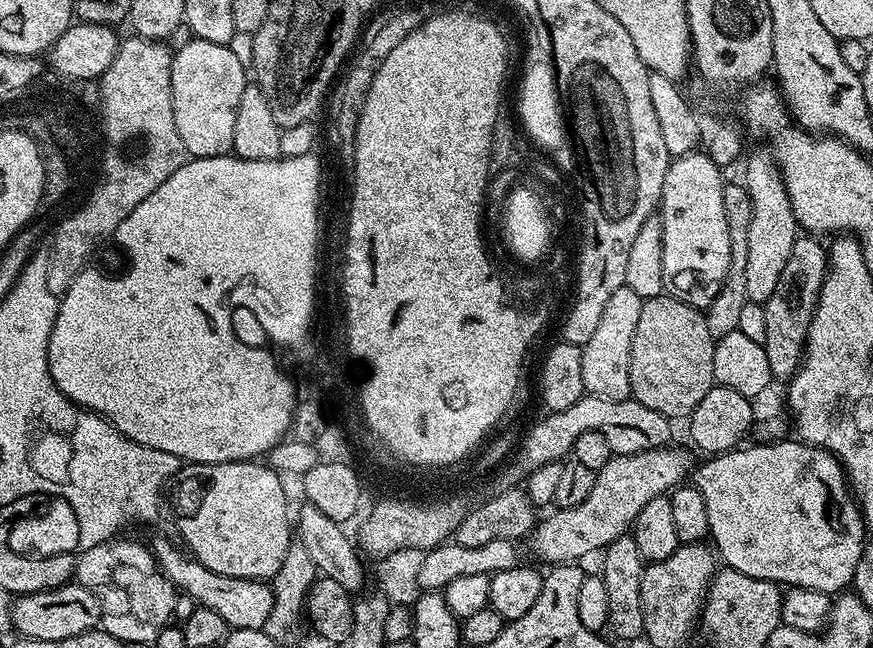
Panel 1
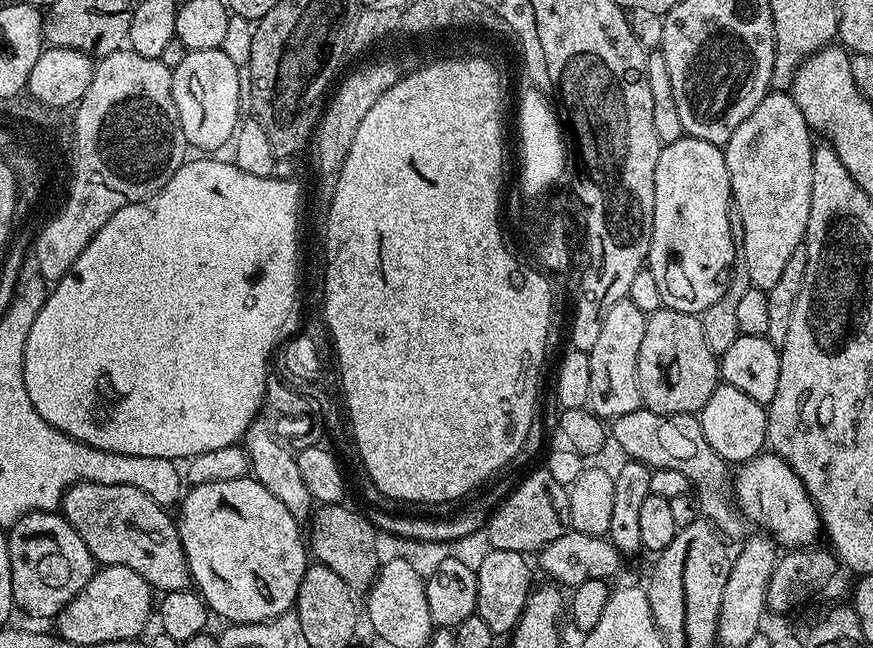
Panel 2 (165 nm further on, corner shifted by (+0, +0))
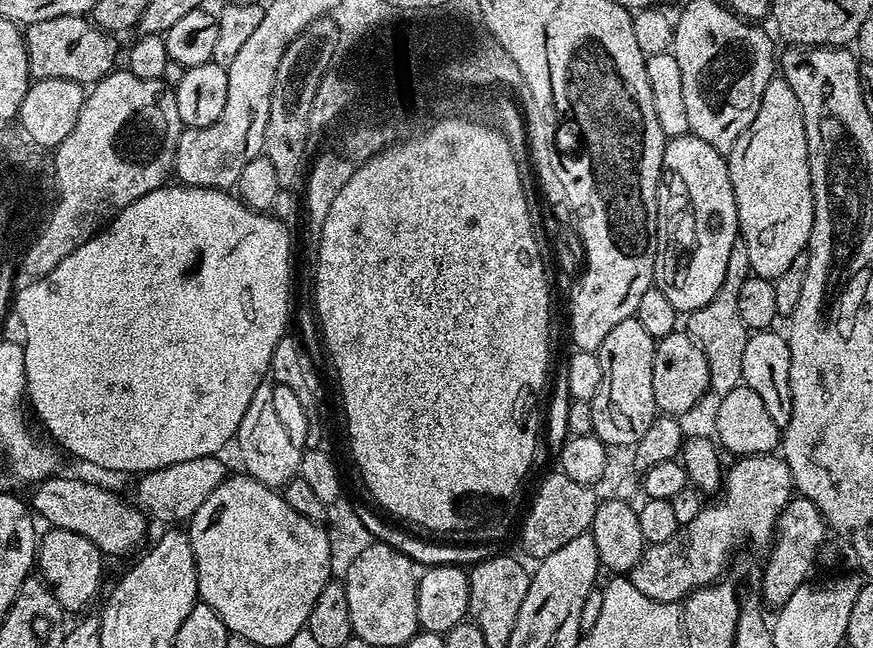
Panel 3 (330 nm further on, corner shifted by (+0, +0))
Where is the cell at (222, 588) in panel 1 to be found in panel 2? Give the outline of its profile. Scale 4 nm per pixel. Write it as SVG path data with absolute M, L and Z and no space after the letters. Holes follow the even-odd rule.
M84 481L72 484L61 500L62 514L86 543L99 565L122 565L134 570L159 593L191 587L188 559L177 521L145 491L129 484Z

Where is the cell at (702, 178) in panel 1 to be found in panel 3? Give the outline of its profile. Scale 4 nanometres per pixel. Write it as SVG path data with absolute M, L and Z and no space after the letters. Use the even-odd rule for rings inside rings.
M689 134L671 137L664 146L660 181L656 187L656 261L652 279L655 288L666 294L670 306L674 306L677 313L687 314L698 310L706 306L706 302L710 302L714 294L718 294L718 286L722 286L722 278L726 276L730 246L734 246L739 231L738 210L734 202L727 159L721 152L714 150L714 146L697 136Z

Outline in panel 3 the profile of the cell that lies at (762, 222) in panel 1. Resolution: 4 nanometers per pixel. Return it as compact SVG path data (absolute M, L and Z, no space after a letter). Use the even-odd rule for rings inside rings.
M773 78L766 90L762 90L762 102L758 106L758 114L754 114L754 122L750 122L750 126L746 126L746 130L736 139L726 154L726 159L738 210L738 236L746 242L752 275L774 282L778 274L784 273L794 258L798 258L798 254L806 251L810 242L810 230L814 226L814 198L802 110L798 106L794 90L790 90L783 78Z

